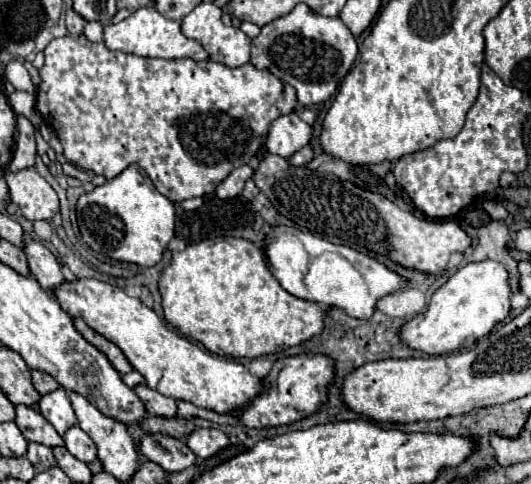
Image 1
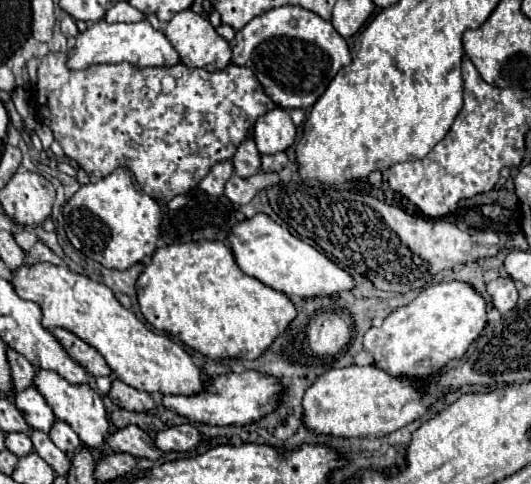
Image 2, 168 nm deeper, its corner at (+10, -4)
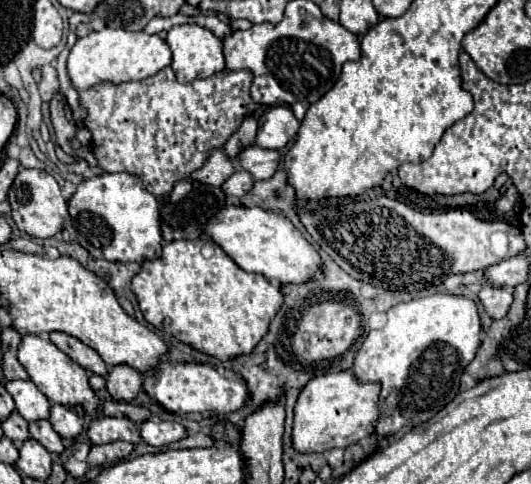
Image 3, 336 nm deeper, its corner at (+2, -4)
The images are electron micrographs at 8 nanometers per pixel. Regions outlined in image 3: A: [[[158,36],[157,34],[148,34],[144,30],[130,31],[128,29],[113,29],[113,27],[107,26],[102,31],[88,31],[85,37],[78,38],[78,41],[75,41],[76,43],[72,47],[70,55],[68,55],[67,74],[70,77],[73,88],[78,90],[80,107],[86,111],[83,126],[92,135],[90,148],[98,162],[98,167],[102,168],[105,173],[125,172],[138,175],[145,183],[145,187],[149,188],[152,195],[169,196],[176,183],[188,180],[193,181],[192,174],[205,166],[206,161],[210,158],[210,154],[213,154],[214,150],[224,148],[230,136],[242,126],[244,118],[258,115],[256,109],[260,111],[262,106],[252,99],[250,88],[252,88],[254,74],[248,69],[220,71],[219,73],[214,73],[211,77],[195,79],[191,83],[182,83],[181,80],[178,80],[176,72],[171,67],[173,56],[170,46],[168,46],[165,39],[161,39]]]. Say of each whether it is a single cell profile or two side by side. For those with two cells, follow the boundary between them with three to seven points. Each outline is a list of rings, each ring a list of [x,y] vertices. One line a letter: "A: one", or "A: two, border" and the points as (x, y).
A: two, border (170, 66), (164, 66), (154, 74), (137, 80), (101, 80), (88, 88), (78, 90)

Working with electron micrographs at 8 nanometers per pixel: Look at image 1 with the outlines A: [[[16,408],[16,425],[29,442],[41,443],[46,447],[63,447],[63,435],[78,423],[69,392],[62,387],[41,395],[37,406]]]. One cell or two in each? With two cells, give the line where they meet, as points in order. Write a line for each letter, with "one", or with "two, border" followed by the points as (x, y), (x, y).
A: two, border (36, 407), (49, 422), (62, 436)

